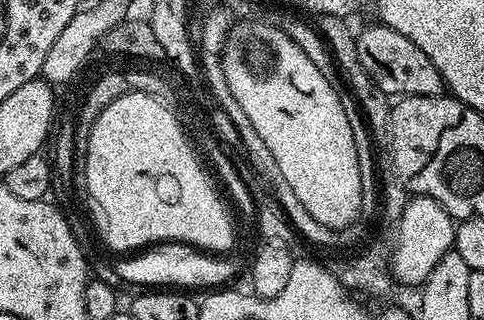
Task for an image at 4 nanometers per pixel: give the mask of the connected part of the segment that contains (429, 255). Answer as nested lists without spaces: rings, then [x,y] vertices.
[[[415,196],[408,201],[404,211],[401,212],[401,220],[397,224],[394,231],[395,247],[390,251],[390,272],[391,277],[396,283],[399,282],[403,286],[422,287],[424,280],[429,276],[429,272],[433,272],[433,268],[437,268],[437,260],[441,260],[441,256],[445,256],[451,251],[455,244],[455,227],[456,219],[449,216],[449,212],[445,212],[445,208],[441,208],[441,204],[437,204],[437,200]]]

